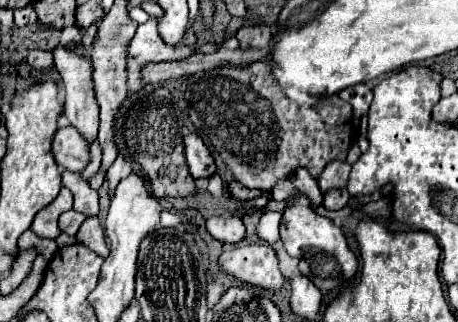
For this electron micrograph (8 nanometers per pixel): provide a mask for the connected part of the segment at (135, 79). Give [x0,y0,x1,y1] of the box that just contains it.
[128,16,196,94]

